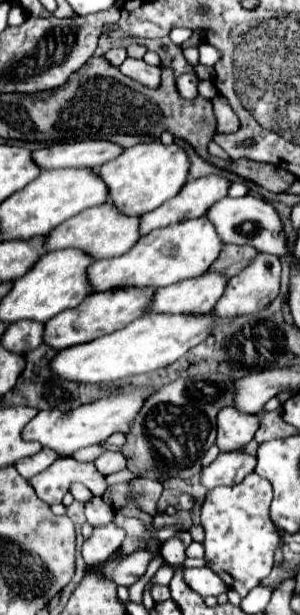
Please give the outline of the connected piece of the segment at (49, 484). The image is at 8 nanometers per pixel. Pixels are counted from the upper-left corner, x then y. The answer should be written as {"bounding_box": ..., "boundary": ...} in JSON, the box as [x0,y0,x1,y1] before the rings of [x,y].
{"bounding_box":[28,457,108,505],"boundary":[[[62,457],[62,459],[54,461],[54,465],[50,465],[50,469],[28,479],[28,483],[32,485],[36,495],[48,505],[62,503],[62,497],[68,493],[68,487],[74,481],[84,483],[98,497],[102,497],[108,487],[104,477],[100,477],[98,469],[94,467],[94,463],[78,463],[70,457]]]}

